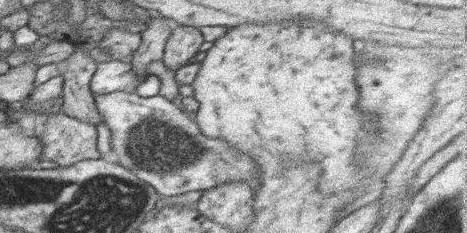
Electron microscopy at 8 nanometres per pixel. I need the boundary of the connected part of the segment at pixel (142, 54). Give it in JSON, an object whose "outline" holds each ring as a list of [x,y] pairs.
{"outline":[[[168,18],[154,19],[141,33],[141,45],[134,57],[134,73],[142,82],[147,76],[146,64],[162,59],[166,42],[172,34]]]}

